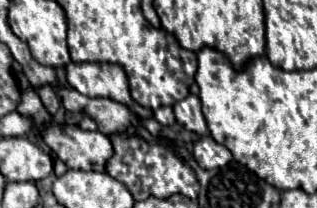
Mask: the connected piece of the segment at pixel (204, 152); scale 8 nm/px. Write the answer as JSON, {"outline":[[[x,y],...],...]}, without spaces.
{"outline":[[[203,137],[195,143],[193,157],[201,169],[217,169],[231,161],[231,153],[227,147],[215,143],[211,137]]]}

